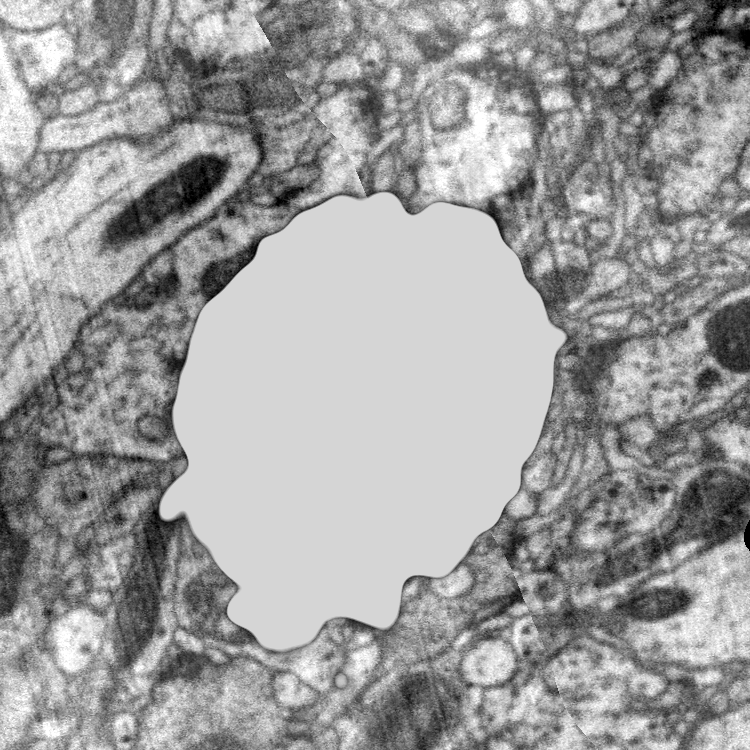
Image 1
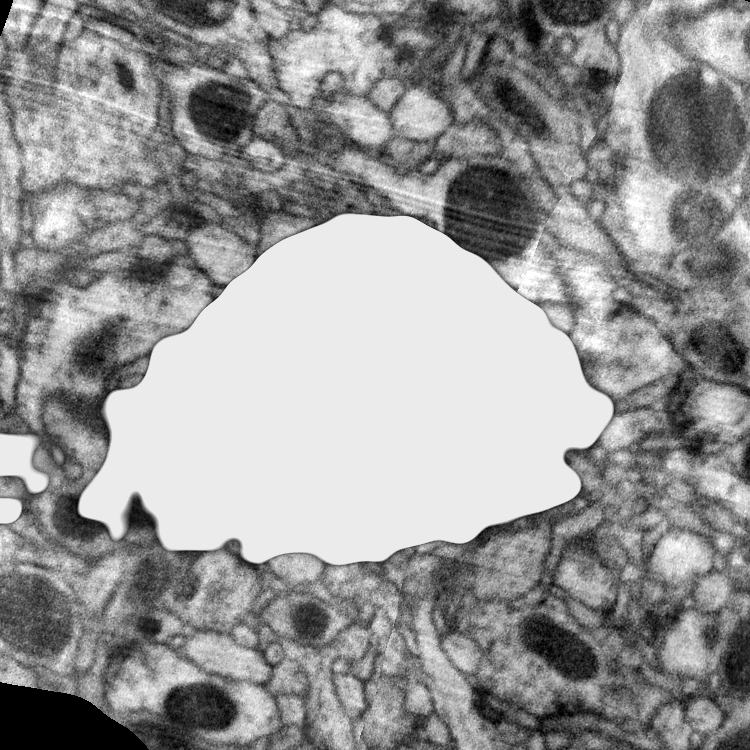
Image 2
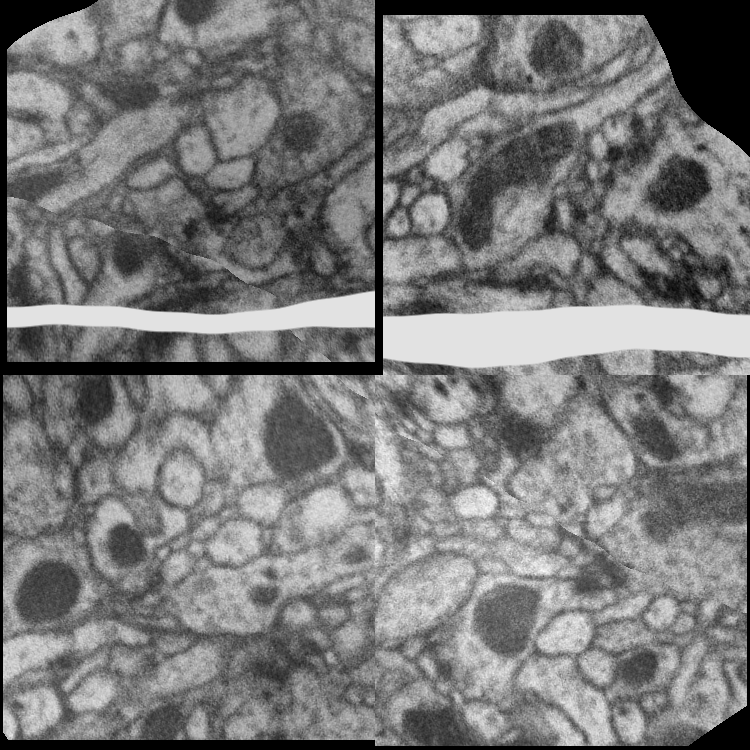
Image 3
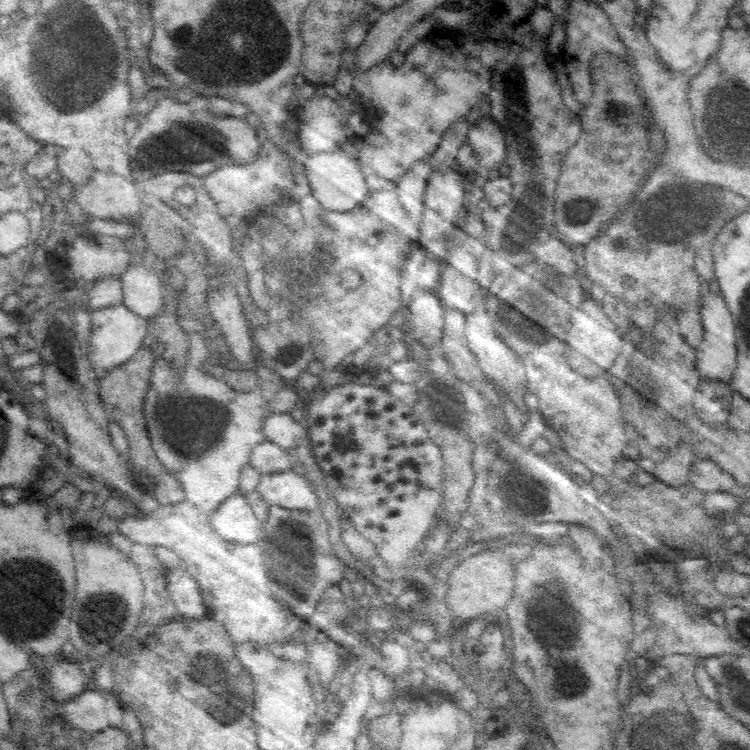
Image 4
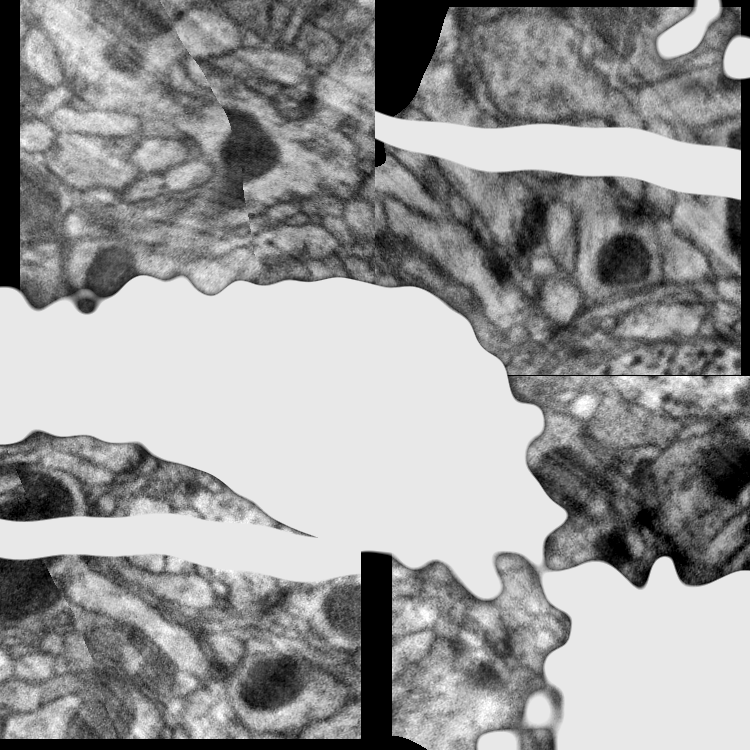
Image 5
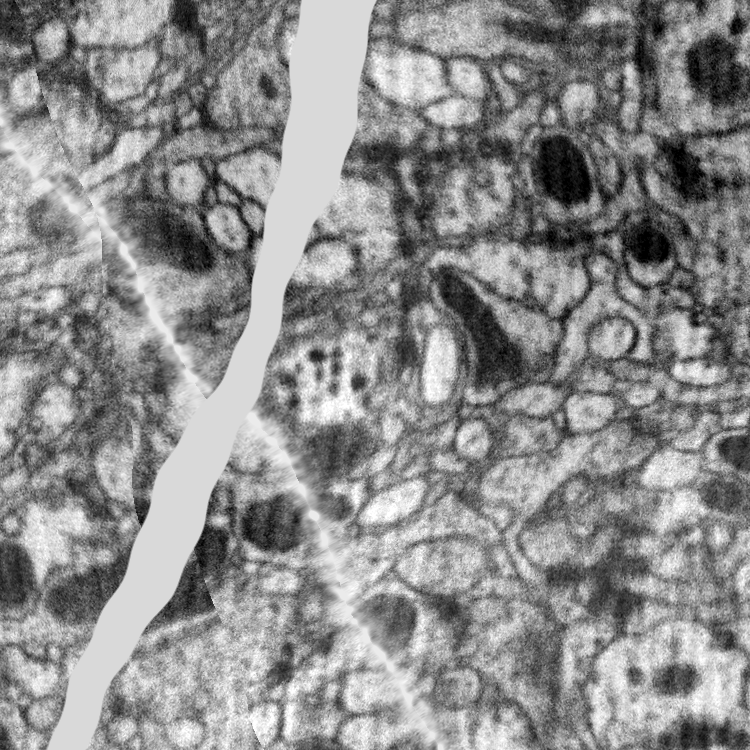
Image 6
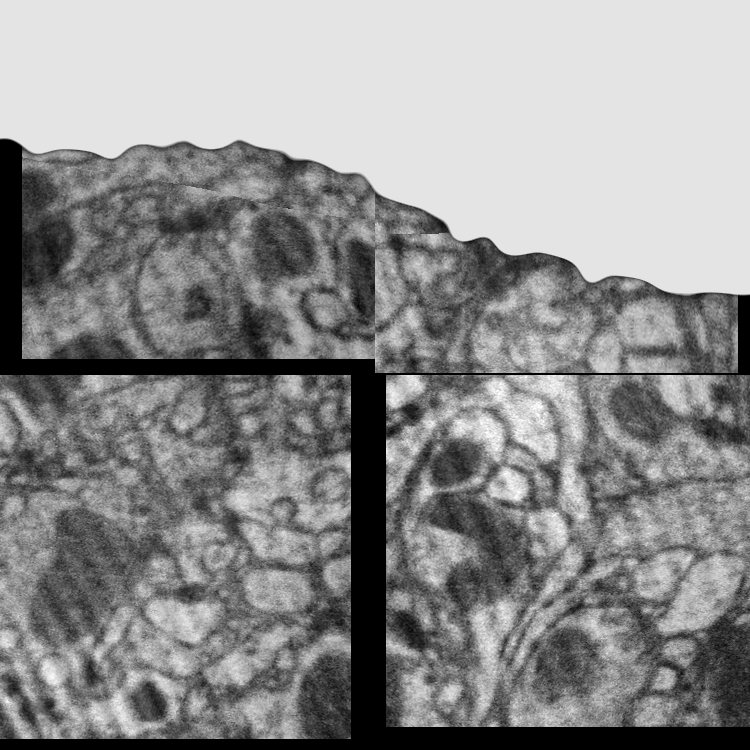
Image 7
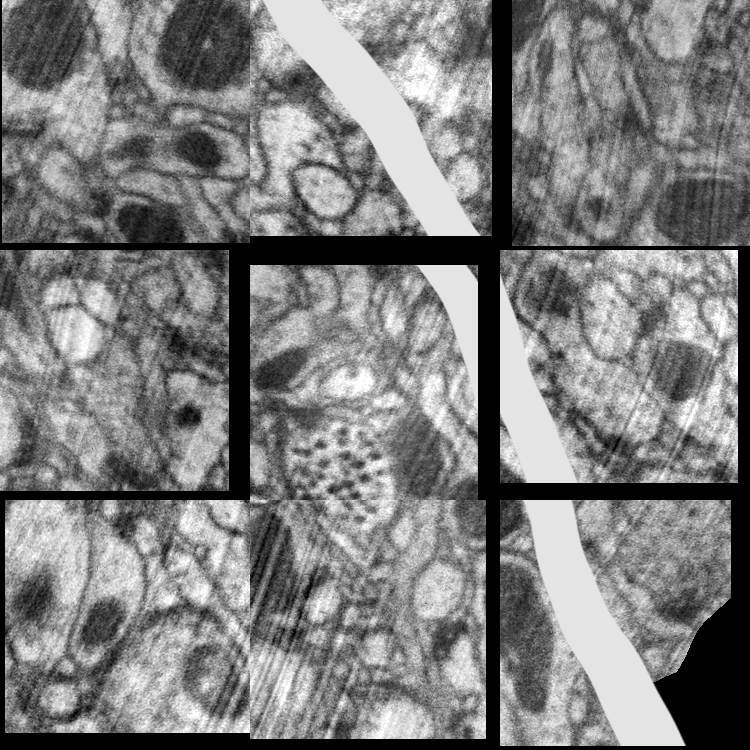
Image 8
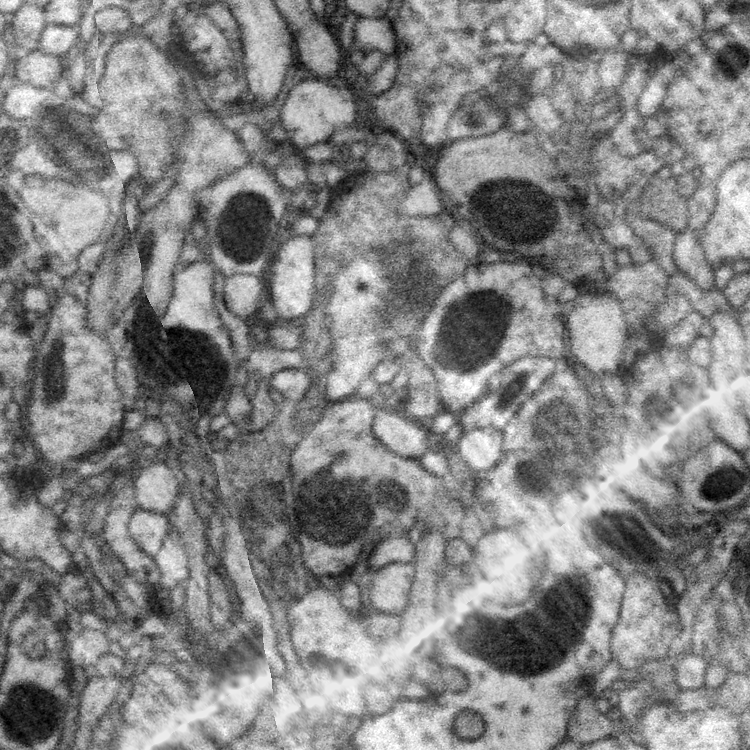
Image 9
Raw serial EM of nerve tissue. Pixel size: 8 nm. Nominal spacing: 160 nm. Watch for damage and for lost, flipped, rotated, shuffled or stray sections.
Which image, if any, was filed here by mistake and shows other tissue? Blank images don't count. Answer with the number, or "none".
1

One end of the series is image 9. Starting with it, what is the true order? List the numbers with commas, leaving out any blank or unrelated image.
9, 5, 2, 4, 8, 6, 3, 7

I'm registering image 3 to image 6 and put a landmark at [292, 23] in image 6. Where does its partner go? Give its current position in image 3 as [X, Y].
[239, 98]

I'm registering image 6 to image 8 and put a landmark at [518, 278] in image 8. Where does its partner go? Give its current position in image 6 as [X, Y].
[476, 487]

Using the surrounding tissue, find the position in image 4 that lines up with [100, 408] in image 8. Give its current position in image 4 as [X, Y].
[114, 428]

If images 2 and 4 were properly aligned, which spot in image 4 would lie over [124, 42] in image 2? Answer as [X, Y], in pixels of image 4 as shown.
[159, 33]

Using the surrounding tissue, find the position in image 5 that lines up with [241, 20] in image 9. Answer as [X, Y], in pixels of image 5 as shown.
[441, 198]

